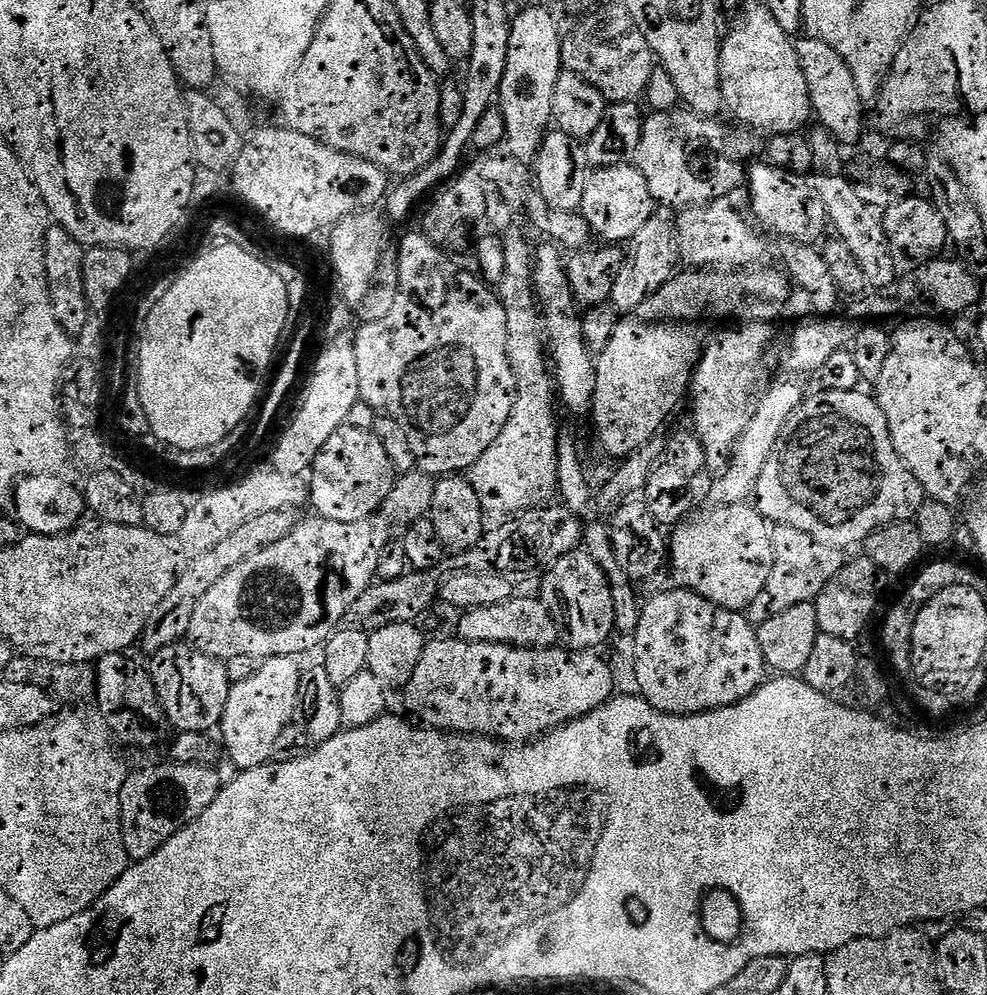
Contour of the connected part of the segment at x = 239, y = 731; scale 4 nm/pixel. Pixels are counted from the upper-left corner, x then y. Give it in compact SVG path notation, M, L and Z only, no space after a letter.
M295 655L270 656L261 663L257 672L246 678L246 682L233 684L218 732L224 735L224 748L229 758L237 764L237 769L259 768L273 759L272 751L284 727L298 712L302 665L296 660L299 659Z

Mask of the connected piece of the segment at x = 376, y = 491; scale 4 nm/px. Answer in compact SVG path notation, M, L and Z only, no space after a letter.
M339 428L317 454L310 469L312 504L317 517L334 522L362 522L370 518L396 489L398 473L382 442L370 430Z

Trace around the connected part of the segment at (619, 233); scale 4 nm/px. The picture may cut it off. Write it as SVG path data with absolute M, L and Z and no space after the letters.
M631 163L616 164L613 168L596 168L586 182L579 211L589 229L597 232L609 245L623 245L623 240L632 242L652 220L652 211L658 208L658 201L650 194L650 186L640 169Z

